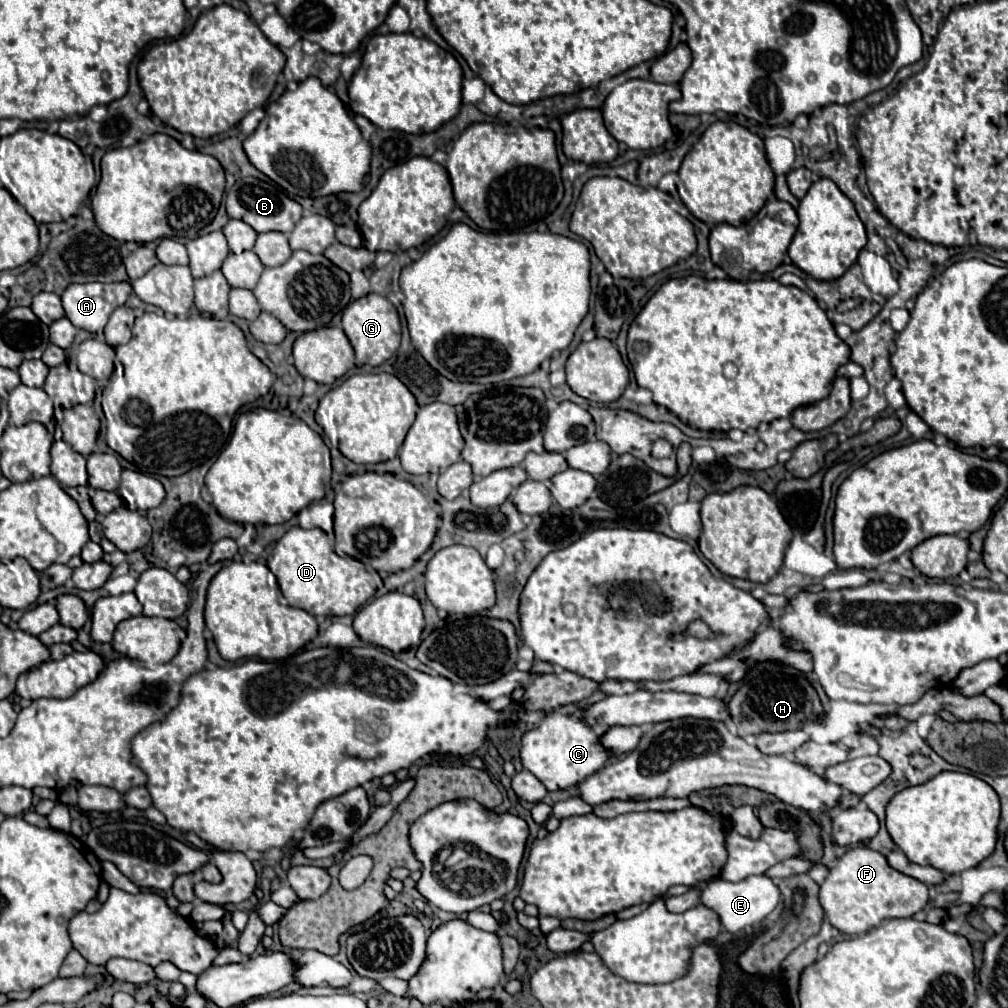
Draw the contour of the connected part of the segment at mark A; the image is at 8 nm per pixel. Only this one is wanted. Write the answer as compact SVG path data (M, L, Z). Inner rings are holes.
M128 282L70 284L62 294L62 306L66 310L66 318L76 328L98 334L104 330L108 316L118 306L124 306L130 290Z

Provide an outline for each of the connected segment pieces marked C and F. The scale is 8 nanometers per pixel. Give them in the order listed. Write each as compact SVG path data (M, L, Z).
M574 710L572 714L548 714L540 728L534 728L524 734L520 756L524 768L530 770L548 788L548 792L578 786L592 772L600 770L610 758L608 752L598 744L598 734L584 724L580 710Z
M866 846L850 848L830 868L824 884L820 886L820 904L834 928L846 934L864 934L880 926L882 920L910 918L914 912L924 910L928 904L928 886L894 870L882 852Z

